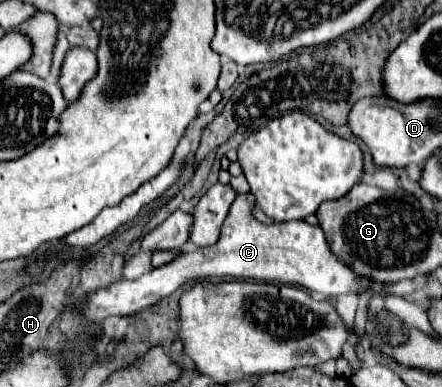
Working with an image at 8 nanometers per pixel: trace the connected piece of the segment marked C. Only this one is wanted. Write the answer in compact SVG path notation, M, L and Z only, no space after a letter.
M251 192L239 194L225 218L223 232L217 244L207 248L195 248L181 252L173 262L151 270L139 280L115 282L109 288L97 290L87 296L85 304L75 308L87 320L105 320L107 316L133 316L147 306L159 302L161 298L175 292L179 286L203 280L203 278L241 278L241 280L261 280L261 282L283 282L299 284L307 290L321 292L325 296L337 294L365 294L371 292L375 280L359 278L343 260L335 258L333 250L327 246L327 238L319 226L311 226L305 220L285 222L285 224L265 224L253 216L255 196Z

